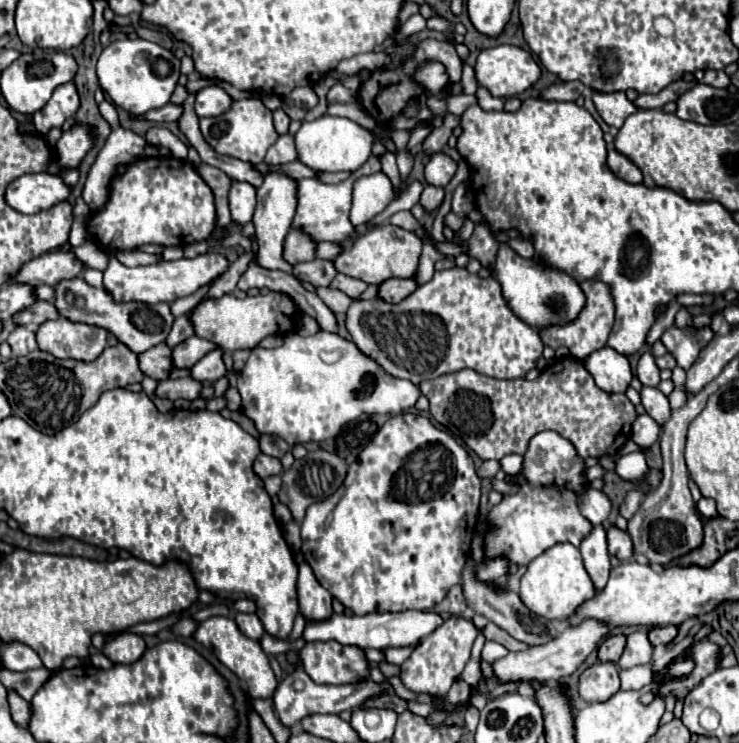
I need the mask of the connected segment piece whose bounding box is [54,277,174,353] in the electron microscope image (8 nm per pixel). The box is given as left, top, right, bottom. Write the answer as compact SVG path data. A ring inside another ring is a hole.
M82 277L70 279L70 283L58 283L54 305L70 321L98 325L98 327L108 329L110 333L114 333L118 337L118 341L126 343L126 347L130 347L134 353L144 353L144 351L164 343L172 329L172 323L174 323L174 317L166 303L158 303L158 305L110 303L110 295L106 295L106 291L90 287Z

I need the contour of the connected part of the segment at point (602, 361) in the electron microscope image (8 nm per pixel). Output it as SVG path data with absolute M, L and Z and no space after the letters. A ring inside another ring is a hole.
M602 347L590 353L584 359L584 367L594 377L594 383L608 393L624 393L632 379L628 359L612 347Z

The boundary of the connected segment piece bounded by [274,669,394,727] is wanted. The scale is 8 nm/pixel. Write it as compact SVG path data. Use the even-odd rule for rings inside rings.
M296 669L294 673L290 673L282 683L280 687L276 689L274 693L274 709L280 717L280 721L286 725L286 727L292 727L294 723L298 723L302 717L306 715L312 715L312 713L340 713L340 711L356 711L358 707L362 707L368 699L372 697L378 697L382 693L394 693L392 685L390 683L374 683L372 679L360 679L360 681L354 681L354 683L346 683L346 685L318 685L314 683L302 669ZM294 679L302 679L304 681L304 689L302 691L294 691L292 683Z

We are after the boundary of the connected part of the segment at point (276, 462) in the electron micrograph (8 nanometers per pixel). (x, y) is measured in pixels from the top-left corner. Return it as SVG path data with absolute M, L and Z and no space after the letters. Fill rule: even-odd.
M258 455L258 459L254 461L254 473L262 479L266 479L270 475L280 475L282 463L280 463L280 459L270 457L270 455Z

